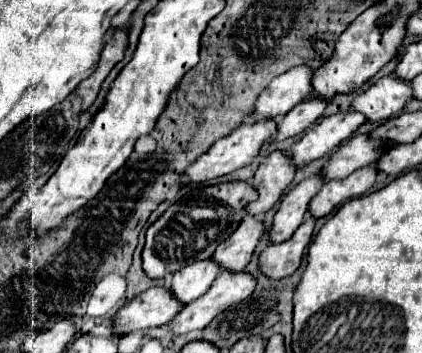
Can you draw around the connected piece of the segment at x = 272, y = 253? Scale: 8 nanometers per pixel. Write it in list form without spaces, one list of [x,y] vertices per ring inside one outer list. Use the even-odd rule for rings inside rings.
[[[310,215],[308,219],[304,219],[304,223],[294,231],[294,235],[288,241],[266,247],[260,255],[260,271],[272,279],[282,279],[292,275],[300,267],[302,255],[312,241],[314,225],[316,217]]]

